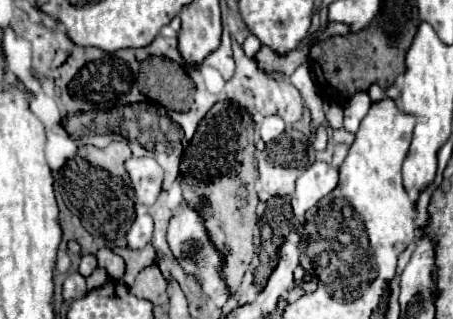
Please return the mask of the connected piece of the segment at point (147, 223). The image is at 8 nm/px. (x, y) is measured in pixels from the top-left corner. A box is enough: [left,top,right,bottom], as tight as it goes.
[127,213,153,249]

